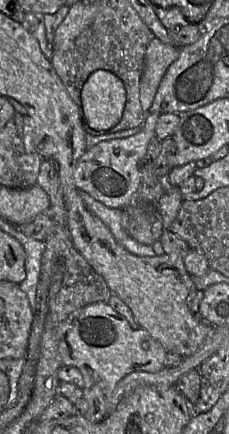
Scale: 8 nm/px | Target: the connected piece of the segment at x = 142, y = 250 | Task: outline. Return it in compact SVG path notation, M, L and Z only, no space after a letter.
M80 191L80 195L87 209L109 228L117 242L127 251L134 255L145 257L165 254L160 241L156 240L152 246L144 245L138 243L126 233L122 227L123 209L109 208L83 191Z

